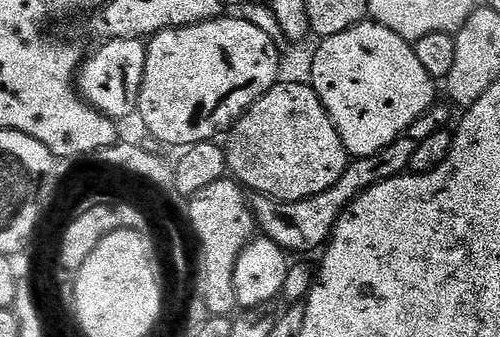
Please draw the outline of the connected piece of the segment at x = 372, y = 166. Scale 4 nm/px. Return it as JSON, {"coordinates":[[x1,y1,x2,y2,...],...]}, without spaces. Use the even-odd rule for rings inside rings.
{"coordinates":[[440,105,430,107,429,111,423,113,423,117,416,119,395,142,387,145,387,149,367,157,354,158,347,165,343,177,339,177,339,181,335,181,335,185,331,185,331,189,323,189,323,193,319,193,315,197,303,201,280,203,277,199,268,199,266,195,254,194,251,206,260,234,266,239,275,241,289,253,313,251,316,247,324,248,329,242,333,226,337,224,339,217,364,191,383,181,391,181,397,175,406,174,409,171,411,156,415,154,415,149,419,149,419,145,423,145,423,141,427,141,427,137,446,130,450,126,448,124,448,109,450,110,450,108,445,107,440,107]]}

